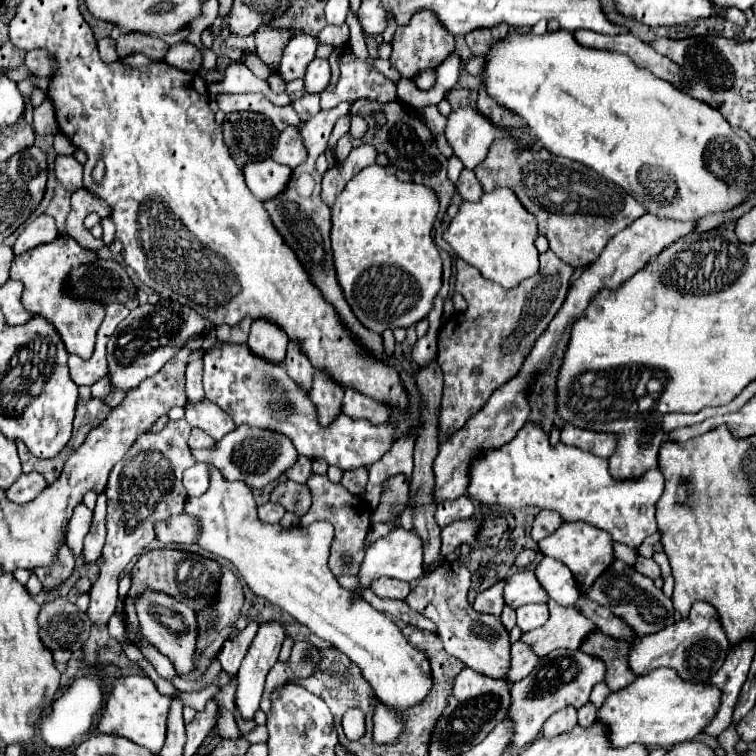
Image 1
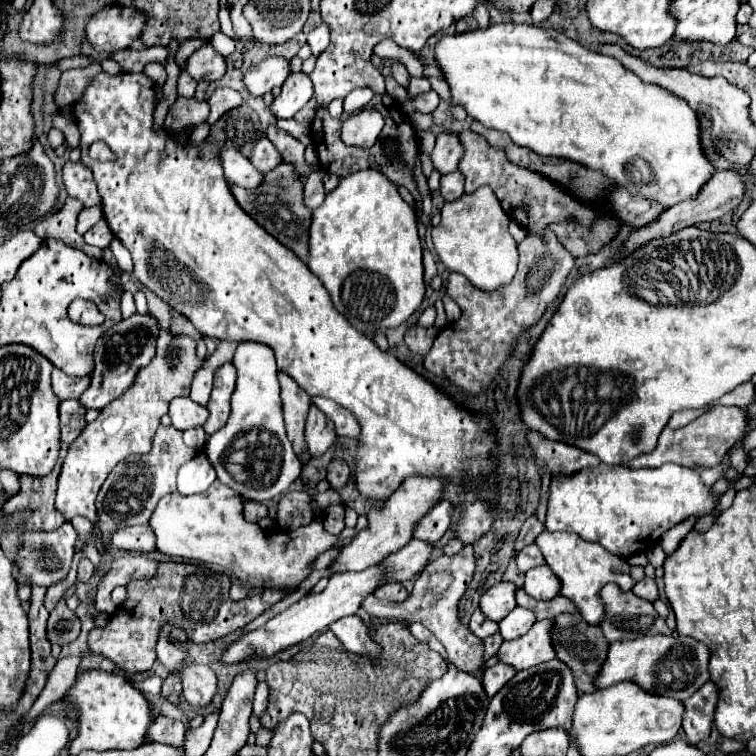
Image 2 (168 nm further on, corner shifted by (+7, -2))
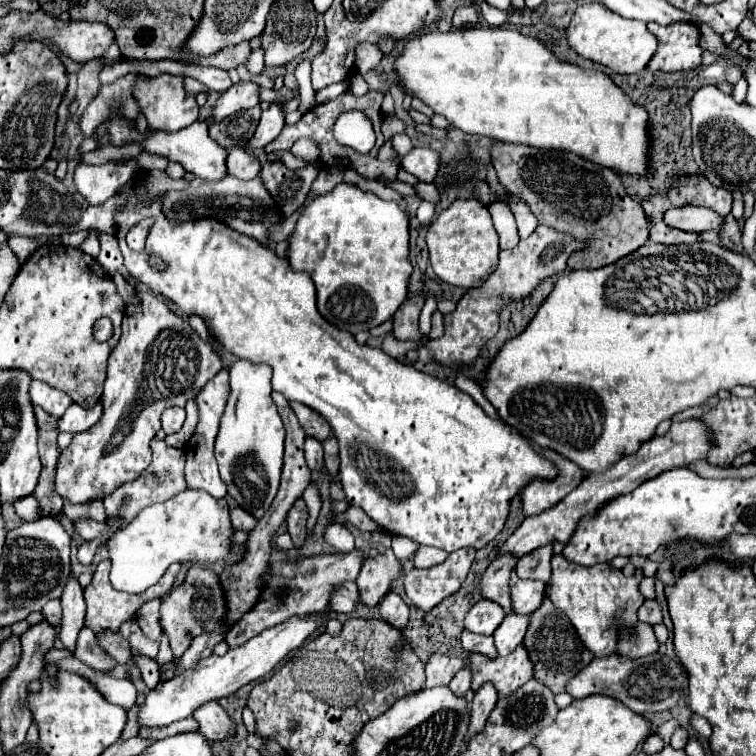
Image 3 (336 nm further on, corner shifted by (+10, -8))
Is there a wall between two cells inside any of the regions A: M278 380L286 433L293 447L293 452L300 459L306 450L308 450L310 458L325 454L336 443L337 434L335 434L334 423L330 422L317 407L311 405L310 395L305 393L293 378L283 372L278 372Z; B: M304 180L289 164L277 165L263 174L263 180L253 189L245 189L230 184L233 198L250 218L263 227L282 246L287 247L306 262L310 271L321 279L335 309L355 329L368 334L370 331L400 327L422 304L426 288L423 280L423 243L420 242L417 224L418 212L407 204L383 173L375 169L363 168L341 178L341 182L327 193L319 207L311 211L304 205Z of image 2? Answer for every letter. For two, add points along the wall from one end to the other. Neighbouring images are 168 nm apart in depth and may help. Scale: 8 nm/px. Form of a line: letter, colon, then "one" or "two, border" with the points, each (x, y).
A: two, border (311, 405), (308, 408), (303, 433), (305, 445), (308, 449)
B: two, border (312, 211), (308, 226), (307, 262)

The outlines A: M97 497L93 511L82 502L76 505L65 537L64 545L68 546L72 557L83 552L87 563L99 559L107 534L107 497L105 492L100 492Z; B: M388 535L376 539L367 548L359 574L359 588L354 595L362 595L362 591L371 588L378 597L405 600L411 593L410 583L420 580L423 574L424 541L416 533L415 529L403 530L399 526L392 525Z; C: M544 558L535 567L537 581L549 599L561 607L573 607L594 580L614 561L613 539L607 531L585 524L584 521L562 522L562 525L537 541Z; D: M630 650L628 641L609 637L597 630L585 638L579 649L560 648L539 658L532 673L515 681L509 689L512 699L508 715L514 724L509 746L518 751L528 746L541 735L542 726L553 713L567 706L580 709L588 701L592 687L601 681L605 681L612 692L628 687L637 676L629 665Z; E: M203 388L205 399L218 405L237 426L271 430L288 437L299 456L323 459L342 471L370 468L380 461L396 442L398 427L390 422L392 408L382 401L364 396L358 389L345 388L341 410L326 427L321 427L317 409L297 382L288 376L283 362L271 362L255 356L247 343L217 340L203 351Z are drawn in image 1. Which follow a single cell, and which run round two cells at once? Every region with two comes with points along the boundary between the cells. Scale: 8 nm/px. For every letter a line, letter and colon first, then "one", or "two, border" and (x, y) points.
A: two, border (93, 511), (88, 531), (82, 540), (83, 551)
B: two, border (408, 582), (399, 578), (382, 575), (370, 583), (371, 587)
C: two, border (544, 556), (552, 556), (558, 559), (572, 573), (582, 592)
D: two, border (579, 647), (583, 652), (597, 656), (605, 664), (605, 680)
E: two, border (340, 411), (354, 419), (367, 419), (373, 423), (389, 421)

